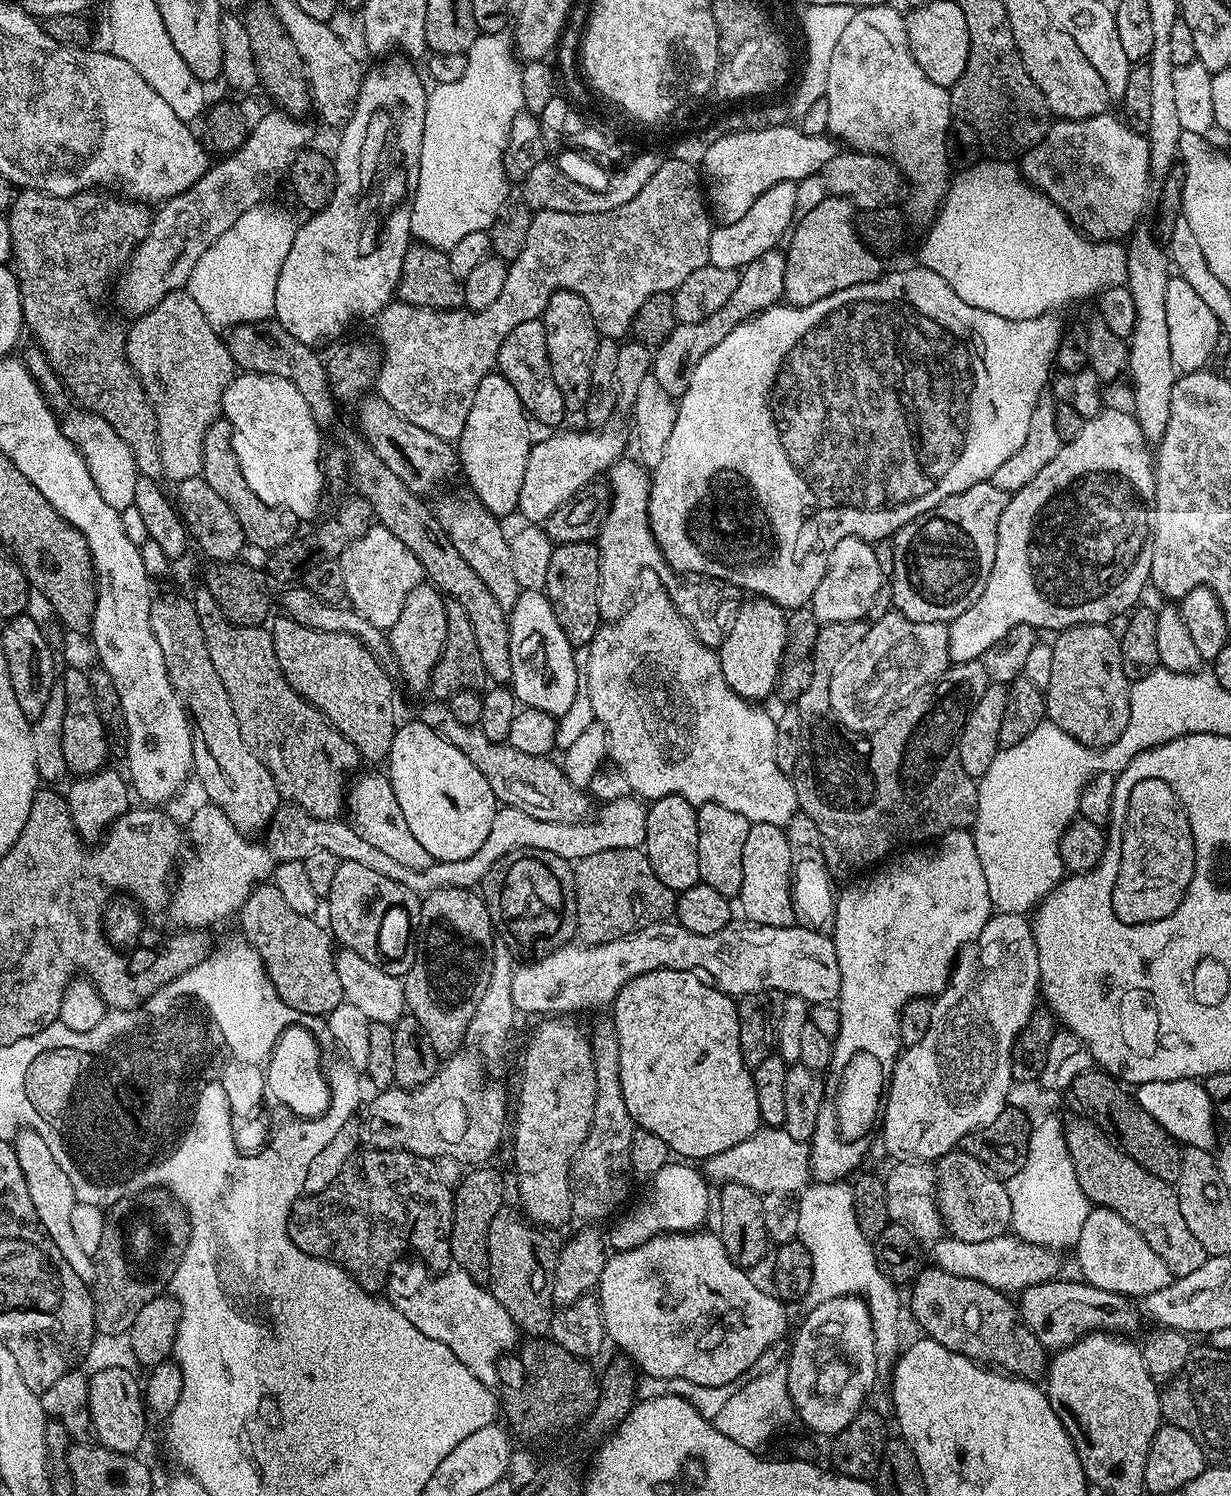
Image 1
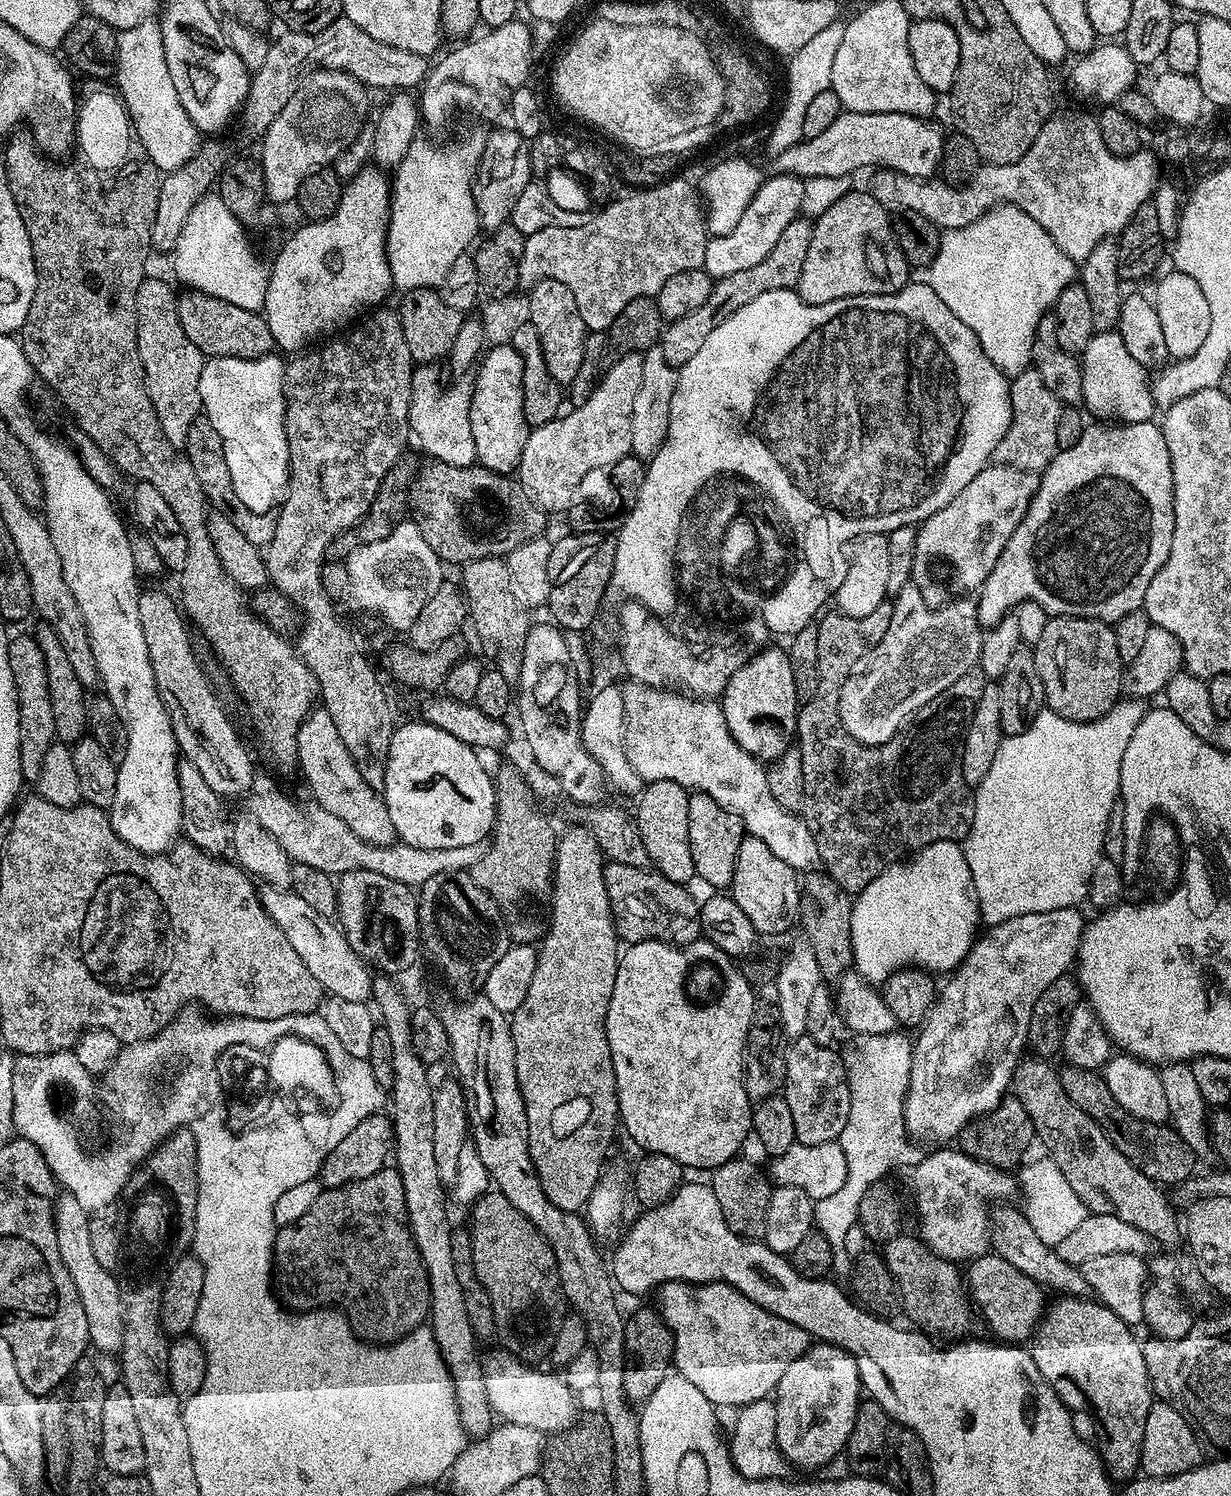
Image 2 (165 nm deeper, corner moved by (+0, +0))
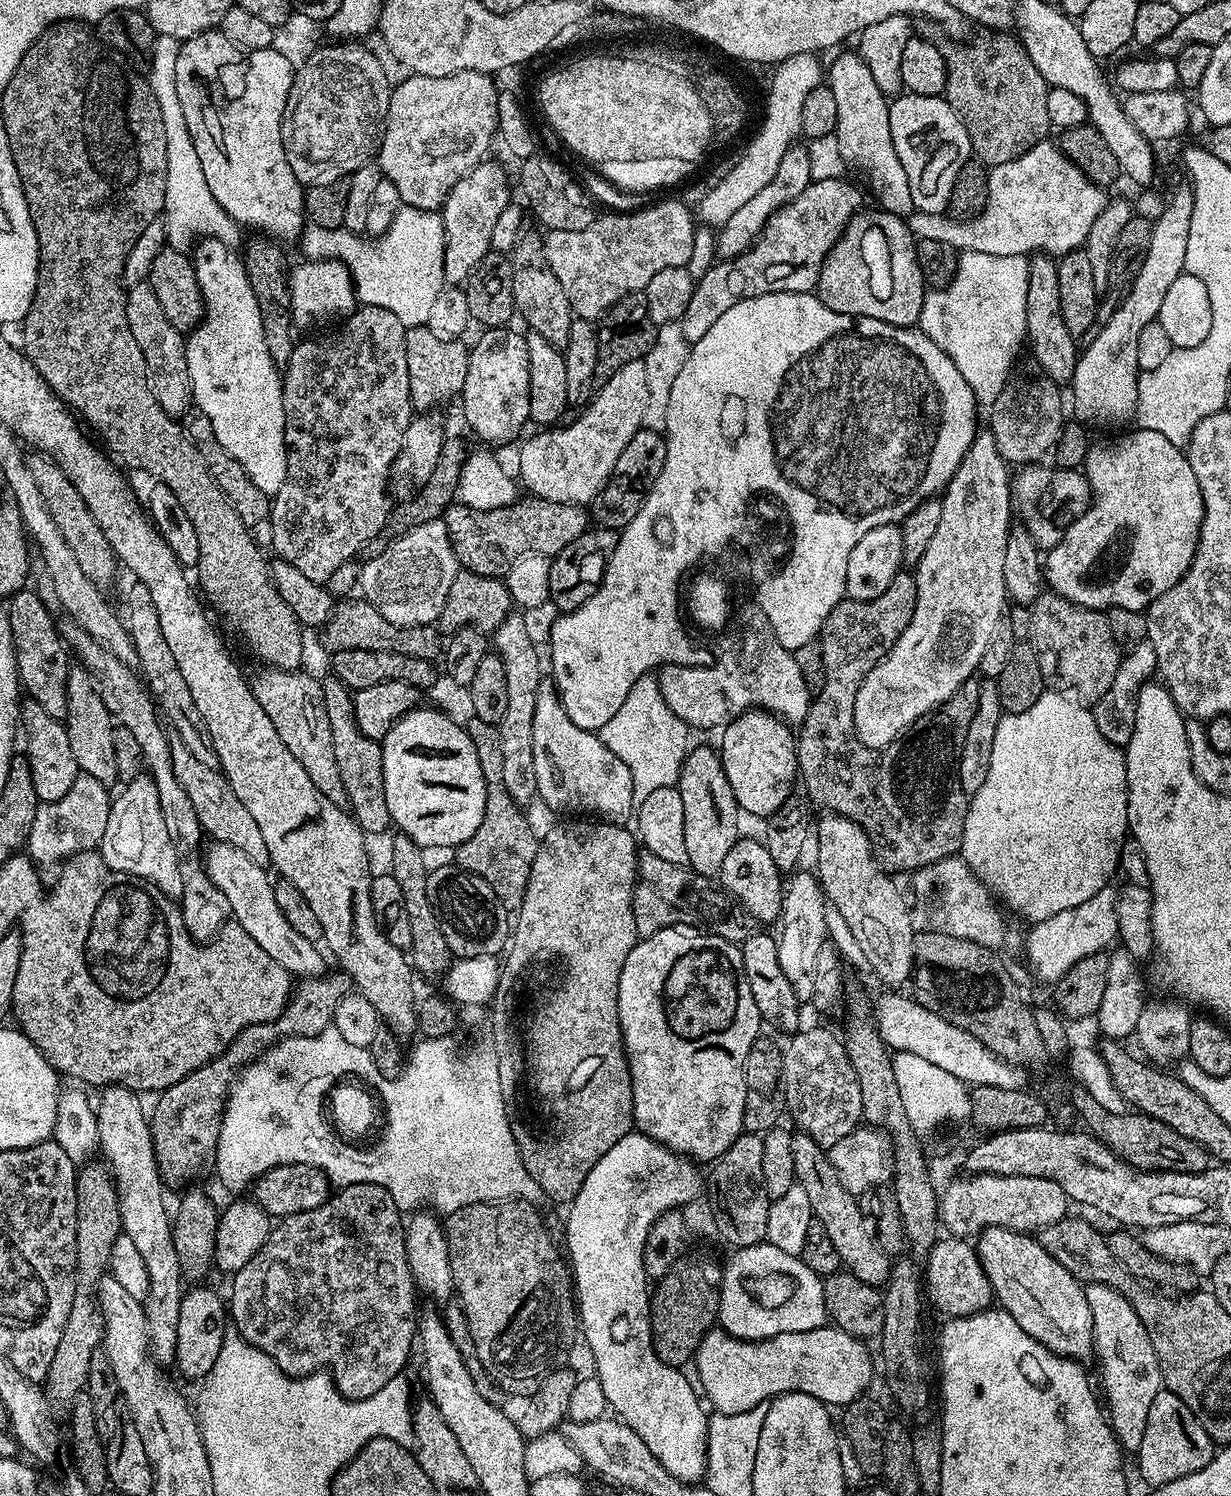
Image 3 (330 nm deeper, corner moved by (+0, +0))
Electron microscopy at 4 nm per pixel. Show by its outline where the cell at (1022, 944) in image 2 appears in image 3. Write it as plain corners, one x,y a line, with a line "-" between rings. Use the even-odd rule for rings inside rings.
1115,887
1103,888
1087,902
1081,902
1071,910
1062,910
1062,914
1054,914
1054,918
1037,920
1029,927
1032,929
1028,932
1024,952
1028,955
1029,962
1036,964
1042,979
1049,982
1060,980
1066,974
1066,970
1074,966
1074,962
1086,958
1086,954
1105,951
1117,939
1116,894

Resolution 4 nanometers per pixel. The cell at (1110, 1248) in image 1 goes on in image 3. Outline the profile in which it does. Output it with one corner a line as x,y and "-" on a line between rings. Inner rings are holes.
1089,1284
1084,1293
1094,1318
1094,1360
1100,1363
1100,1384
1104,1387
1103,1399
1106,1401
1112,1432
1125,1453
1136,1454
1142,1446
1150,1402
1154,1402
1154,1394
1162,1390
1160,1363
1156,1361
1150,1334
1146,1334
1146,1326
1142,1326
1142,1318
1138,1318
1132,1303
1118,1289
1105,1284

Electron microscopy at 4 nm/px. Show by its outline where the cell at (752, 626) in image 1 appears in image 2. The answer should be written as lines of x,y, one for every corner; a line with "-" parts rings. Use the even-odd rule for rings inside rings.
768,646
749,658
748,661
729,678
722,695
722,707
726,726
742,750
746,750
761,762
779,760
793,743
796,734
796,713
798,701
794,690
794,670
790,670
790,658
783,647

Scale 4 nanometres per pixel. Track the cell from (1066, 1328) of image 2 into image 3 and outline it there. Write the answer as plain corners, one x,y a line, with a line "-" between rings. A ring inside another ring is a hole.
986,1228
974,1247
980,1265
990,1278
995,1303
1030,1334
1048,1352
1077,1362
1091,1361
1094,1356
1092,1331
1094,1318
1086,1302
1085,1285
1062,1266
1040,1244
1035,1235
1009,1228

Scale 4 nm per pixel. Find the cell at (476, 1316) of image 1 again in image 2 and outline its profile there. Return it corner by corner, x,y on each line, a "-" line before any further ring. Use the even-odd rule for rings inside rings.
499,1351
493,1354
492,1360
484,1360
482,1364
486,1398
493,1413
503,1423
528,1426
543,1434
563,1434
571,1429
578,1420
577,1397
564,1385
563,1379
559,1375
551,1376
548,1372
535,1372
532,1369
535,1367
516,1359
511,1352

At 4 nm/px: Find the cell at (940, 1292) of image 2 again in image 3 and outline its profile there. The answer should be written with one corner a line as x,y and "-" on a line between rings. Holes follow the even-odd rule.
803,1134
793,1135
792,1141
796,1183
800,1184
810,1197
814,1219
826,1226
826,1234
830,1234
834,1247
838,1249
841,1265
847,1271
853,1272
862,1282
877,1286
887,1285
894,1260
876,1245
876,1234
872,1231
868,1219
864,1217
864,1211
860,1209
859,1199
846,1190
840,1173
829,1162
825,1149

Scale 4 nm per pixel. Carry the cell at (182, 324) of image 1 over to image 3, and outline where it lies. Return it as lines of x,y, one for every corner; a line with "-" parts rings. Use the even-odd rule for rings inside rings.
146,282
133,284
127,289
126,322
130,322
130,331
133,332
134,338
138,338
138,346
142,346
142,358
146,358
148,381
154,398
158,398
158,406
162,406
162,410
166,410
168,416
183,418
194,404
192,383
186,366
185,333
170,326
170,318
166,318
158,297

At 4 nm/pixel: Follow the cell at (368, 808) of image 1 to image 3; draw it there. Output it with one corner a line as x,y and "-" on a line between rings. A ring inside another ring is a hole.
286,668
259,669
261,672
251,677
254,698
266,710
270,722
274,722
274,730
278,730
278,738
286,745
286,750
302,762
302,770
310,774
310,782
330,798
339,808
348,808
346,790
342,786
342,774
338,774
338,762
334,762
334,738
330,738
330,718
326,718
324,705
324,686
318,679
307,676
304,670

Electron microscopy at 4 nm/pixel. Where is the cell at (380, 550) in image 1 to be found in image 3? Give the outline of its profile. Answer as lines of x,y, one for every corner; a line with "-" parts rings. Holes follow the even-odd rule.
443,519
422,522
422,526
414,526
406,534
392,541
386,550
376,556
365,559
360,570
358,592
386,618
386,622
394,622
398,626
418,626
419,624
435,625
442,614
442,606
446,606
446,597
450,595
450,586
454,578
462,570
452,549
452,539
446,530

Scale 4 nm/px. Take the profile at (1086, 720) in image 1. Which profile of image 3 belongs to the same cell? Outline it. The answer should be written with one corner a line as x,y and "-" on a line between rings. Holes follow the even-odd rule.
1051,590
1041,591
1039,598
1030,605
1030,611
1032,614
1030,643
1036,652
1045,685
1051,691
1062,694
1062,698
1070,702
1095,706
1102,698
1102,694
1110,690
1110,682
1114,682
1114,674
1118,674
1118,666
1122,659
1122,649
1114,642
1114,634
1110,634
1107,615
1095,608
1078,606

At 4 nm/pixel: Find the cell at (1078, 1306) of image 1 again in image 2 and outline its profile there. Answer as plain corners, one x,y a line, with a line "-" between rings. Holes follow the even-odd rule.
995,1254
979,1256
967,1268
966,1291
979,1319
981,1316
988,1323
989,1330
996,1335
993,1337
1000,1342
1027,1341
1035,1333
1046,1311
1045,1289
1022,1274
1022,1270
1006,1262
1006,1258

